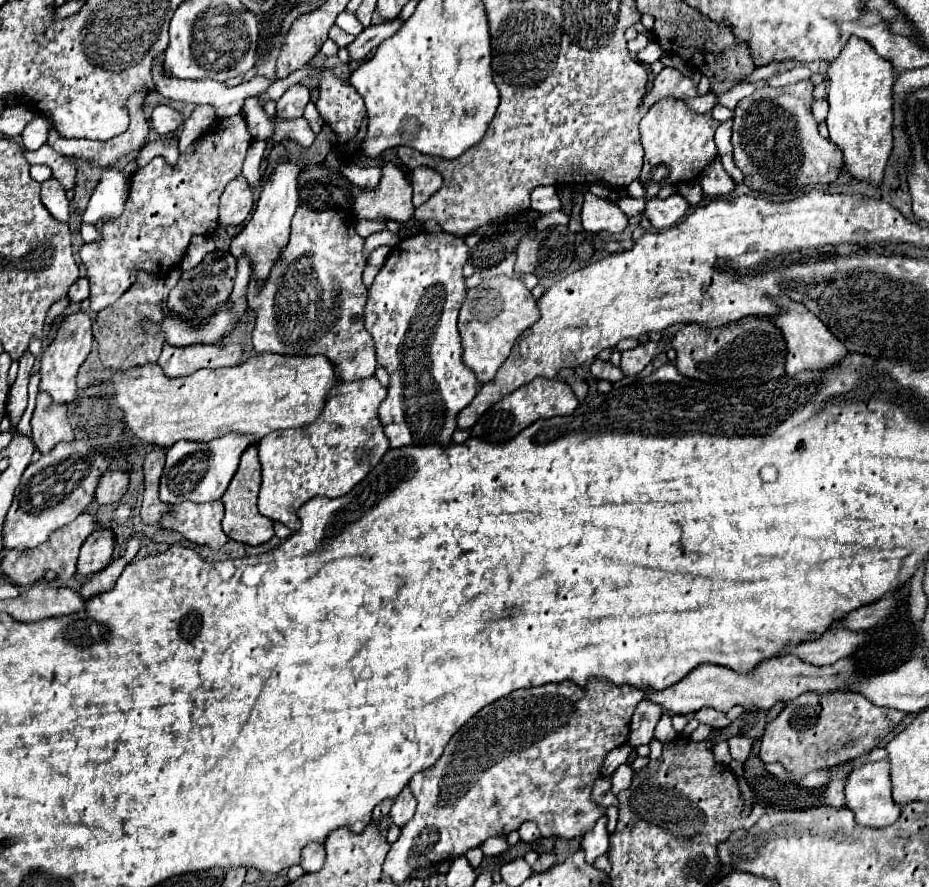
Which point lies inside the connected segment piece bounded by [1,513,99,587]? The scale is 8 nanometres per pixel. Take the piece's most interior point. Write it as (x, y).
(60, 553)

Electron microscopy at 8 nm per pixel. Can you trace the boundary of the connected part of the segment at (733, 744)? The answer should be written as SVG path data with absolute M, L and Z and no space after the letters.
M731 737L731 739L729 739L731 755L733 755L733 759L739 761L741 765L749 759L751 747L753 747L753 739L749 739L749 737Z

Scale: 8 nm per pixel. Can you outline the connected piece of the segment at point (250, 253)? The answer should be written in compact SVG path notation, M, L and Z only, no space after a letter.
M293 161L279 163L275 169L275 175L267 181L267 185L261 191L259 203L255 213L251 215L245 229L231 241L231 253L239 257L247 257L251 261L251 279L263 287L263 283L269 277L271 265L279 259L281 251L285 249L291 233L291 219L295 215L295 209L299 207L299 189L297 189L297 175L299 165Z

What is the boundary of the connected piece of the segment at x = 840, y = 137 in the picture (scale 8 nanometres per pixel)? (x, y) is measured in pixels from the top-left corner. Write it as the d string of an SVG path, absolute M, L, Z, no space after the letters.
M851 37L841 55L829 63L829 139L843 151L843 165L857 181L867 181L873 185L881 185L883 181L883 171L893 151L893 83L895 73L891 63L877 55L875 49L859 37Z

